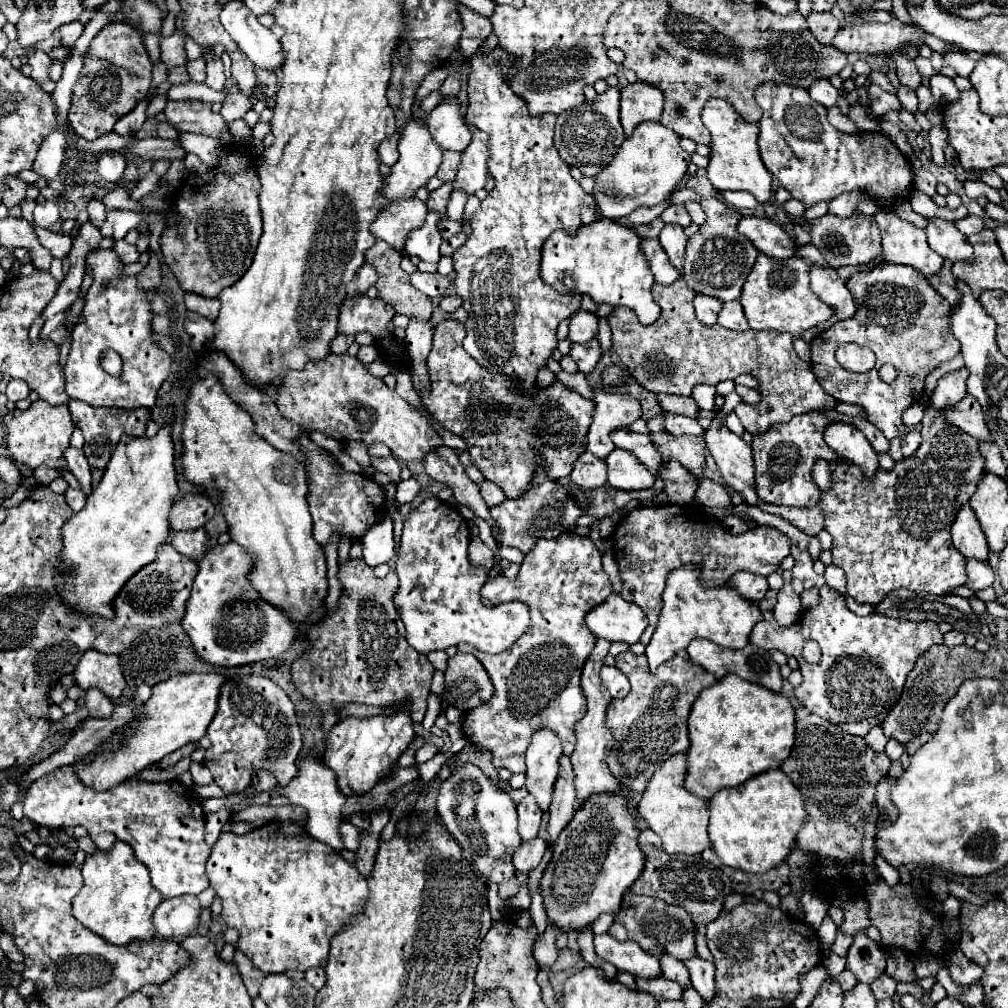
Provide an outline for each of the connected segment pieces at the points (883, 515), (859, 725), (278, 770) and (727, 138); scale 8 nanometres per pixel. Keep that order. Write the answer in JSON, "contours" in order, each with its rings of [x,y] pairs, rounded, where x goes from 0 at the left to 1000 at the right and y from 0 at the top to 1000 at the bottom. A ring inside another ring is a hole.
{"contours":[[[[949,366],[938,370],[924,392],[924,406],[914,418],[916,438],[906,453],[898,453],[888,459],[886,467],[872,465],[866,477],[858,477],[854,467],[848,461],[822,457],[824,465],[824,485],[814,489],[813,503],[816,507],[816,523],[826,533],[826,561],[834,563],[840,568],[840,590],[844,590],[850,598],[870,600],[884,586],[892,582],[900,582],[904,586],[918,586],[924,590],[943,590],[945,584],[959,578],[957,568],[957,553],[943,539],[943,521],[947,517],[949,505],[961,499],[963,491],[969,485],[969,479],[975,473],[975,451],[971,449],[969,436],[953,430],[934,414],[934,406],[947,402],[959,392],[957,378],[961,368]]],[[[816,580],[813,584],[813,598],[797,606],[795,616],[783,624],[775,622],[765,606],[757,606],[757,616],[749,620],[745,638],[761,646],[771,644],[789,652],[797,668],[797,678],[789,684],[789,691],[801,701],[801,705],[834,719],[834,723],[846,729],[858,731],[862,723],[874,719],[880,707],[888,701],[902,666],[924,640],[936,638],[936,628],[926,616],[906,618],[868,608],[852,612],[840,604],[834,588]],[[801,634],[814,642],[814,656],[809,660],[801,658],[795,650]]],[[[243,670],[239,674],[227,674],[219,682],[217,703],[205,723],[205,731],[209,733],[209,741],[203,747],[203,759],[225,789],[247,781],[257,763],[269,765],[277,779],[285,779],[295,769],[293,755],[299,743],[299,725],[293,699],[265,672]]],[[[705,96],[699,102],[695,110],[695,118],[705,132],[705,142],[703,142],[705,154],[703,154],[703,166],[701,166],[701,176],[705,184],[711,189],[743,189],[751,195],[753,201],[761,201],[767,189],[765,189],[765,172],[759,168],[753,156],[753,146],[751,146],[753,122],[739,120],[727,108],[727,104],[711,96]]]]}

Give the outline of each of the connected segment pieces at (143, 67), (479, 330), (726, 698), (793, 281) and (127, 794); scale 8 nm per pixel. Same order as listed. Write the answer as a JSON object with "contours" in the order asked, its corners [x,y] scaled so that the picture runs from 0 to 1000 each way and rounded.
{"contours":[[[[124,23],[104,25],[90,41],[82,57],[82,68],[72,86],[68,124],[86,140],[94,140],[104,132],[112,132],[114,122],[134,108],[146,94],[150,84],[150,61],[142,45],[140,33]]],[[[497,47],[485,55],[473,53],[467,57],[469,70],[465,74],[465,106],[461,118],[485,134],[485,172],[491,178],[491,186],[477,199],[475,209],[465,219],[469,229],[463,241],[449,253],[449,259],[453,269],[451,287],[459,297],[459,307],[465,313],[461,318],[461,348],[485,370],[501,372],[507,378],[507,390],[531,394],[533,370],[535,366],[543,364],[543,358],[555,340],[553,324],[559,316],[574,309],[576,301],[576,293],[557,293],[547,283],[539,281],[535,273],[537,245],[541,237],[553,227],[570,233],[578,225],[574,209],[578,203],[588,203],[588,195],[582,193],[564,174],[564,164],[557,160],[551,148],[549,137],[553,115],[544,112],[525,116],[521,110],[521,100],[517,100],[517,96],[513,96],[501,82],[499,72],[511,63],[513,61],[509,61],[509,57],[505,57]]],[[[723,670],[693,688],[682,721],[686,739],[682,743],[680,783],[695,793],[705,793],[713,783],[731,781],[751,767],[773,761],[783,751],[789,735],[789,705],[781,691]]],[[[753,251],[733,295],[739,316],[749,328],[779,328],[787,334],[795,334],[801,326],[820,318],[826,307],[813,299],[803,283],[803,263],[795,255],[785,257],[765,257]]],[[[72,759],[53,763],[53,769],[43,769],[31,777],[25,789],[25,811],[39,820],[64,822],[82,818],[94,838],[102,844],[110,842],[114,834],[128,836],[134,850],[148,860],[152,880],[164,890],[197,888],[207,880],[203,856],[207,852],[207,838],[201,832],[203,807],[195,787],[189,787],[180,775],[148,777],[138,769],[120,775],[106,785],[92,785],[82,779]]]]}

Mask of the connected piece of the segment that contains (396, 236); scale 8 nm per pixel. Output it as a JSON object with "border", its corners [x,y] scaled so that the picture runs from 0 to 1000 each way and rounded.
{"border":[[[416,197],[410,199],[394,199],[394,203],[386,203],[376,209],[376,215],[368,223],[368,231],[374,237],[384,239],[390,247],[400,247],[404,233],[422,219],[424,203]]]}

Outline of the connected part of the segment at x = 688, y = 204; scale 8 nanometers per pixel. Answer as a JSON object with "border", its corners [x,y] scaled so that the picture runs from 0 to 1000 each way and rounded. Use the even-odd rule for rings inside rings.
{"border":[[[680,199],[678,201],[680,203],[680,207],[682,207],[682,211],[684,211],[684,215],[686,215],[686,219],[688,221],[691,221],[691,223],[695,223],[697,219],[699,219],[699,213],[697,213],[697,207],[695,207],[695,203],[691,201],[691,199]]]}

